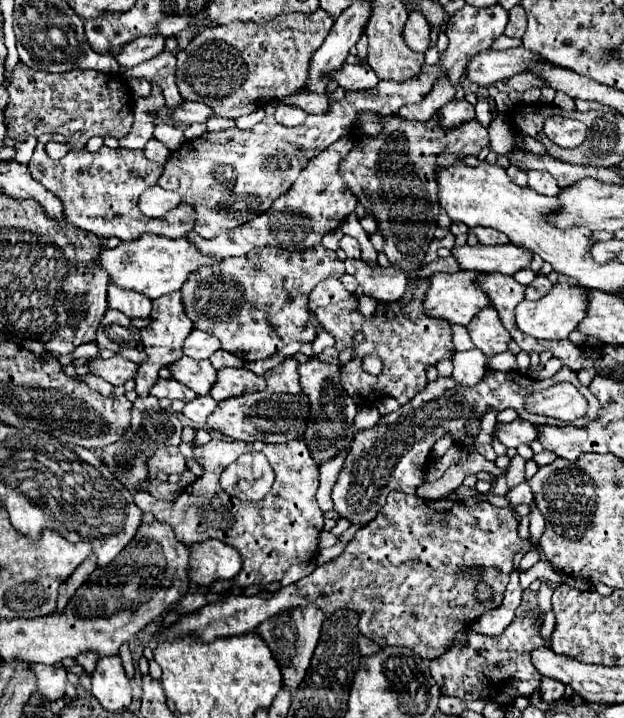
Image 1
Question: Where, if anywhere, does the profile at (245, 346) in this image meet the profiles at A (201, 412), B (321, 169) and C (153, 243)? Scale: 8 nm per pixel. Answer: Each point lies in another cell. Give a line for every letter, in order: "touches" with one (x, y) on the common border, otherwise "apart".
A: apart
B: touches (268, 245)
C: touches (194, 271)

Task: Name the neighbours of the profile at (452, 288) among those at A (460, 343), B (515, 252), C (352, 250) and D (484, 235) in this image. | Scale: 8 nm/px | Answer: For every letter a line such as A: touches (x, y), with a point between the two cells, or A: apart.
A: touches (460, 324)
B: touches (470, 270)
C: apart
D: apart

